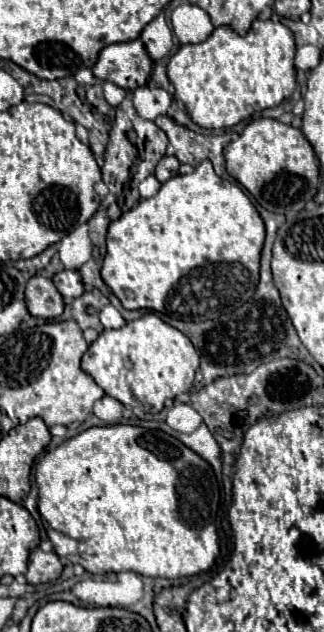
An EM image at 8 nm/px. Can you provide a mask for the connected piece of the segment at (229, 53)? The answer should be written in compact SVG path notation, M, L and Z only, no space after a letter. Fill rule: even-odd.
M256 19L244 37L234 33L230 27L218 27L206 41L182 45L168 61L168 77L176 89L176 99L186 105L186 111L194 123L208 129L232 127L250 117L256 109L278 107L292 97L296 87L295 52L294 35L288 27L284 27L280 21L274 23L270 19Z

